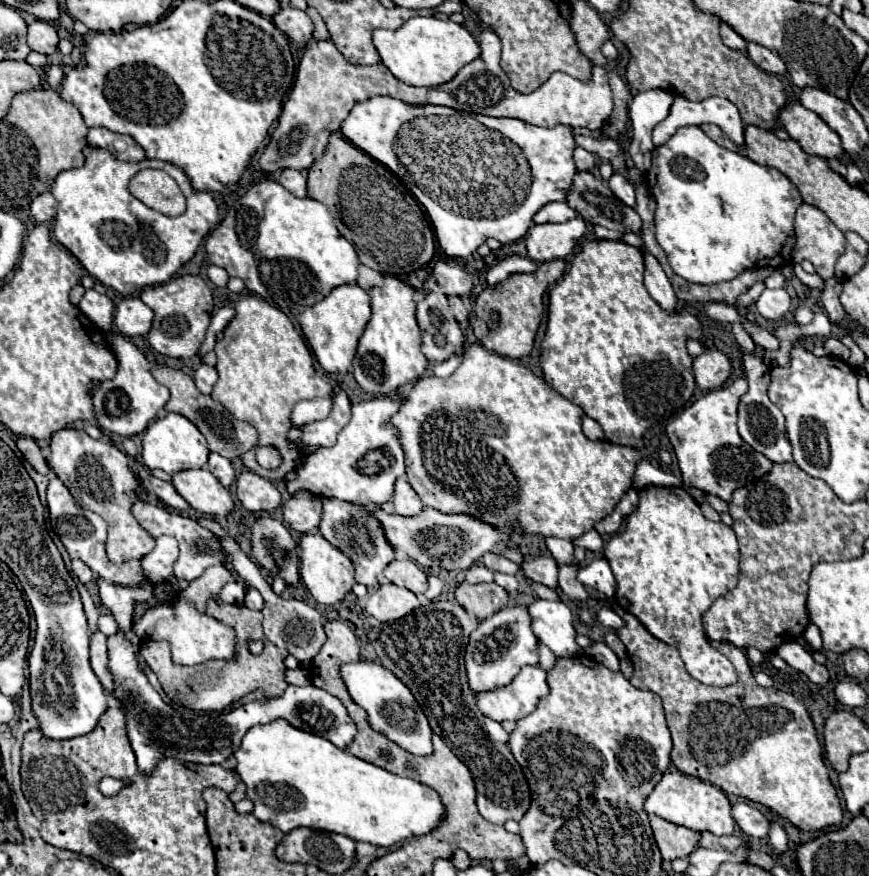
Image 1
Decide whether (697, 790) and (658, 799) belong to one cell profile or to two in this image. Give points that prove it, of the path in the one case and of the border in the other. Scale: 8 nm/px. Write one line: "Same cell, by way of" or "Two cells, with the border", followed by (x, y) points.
Same cell, by way of (678, 798)

